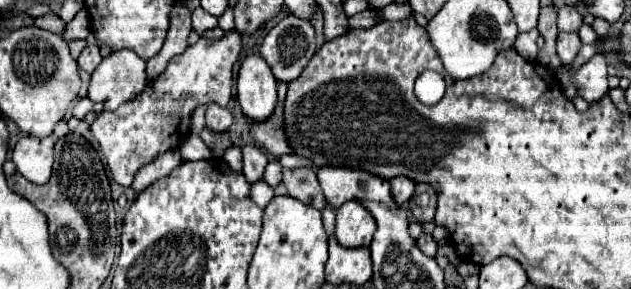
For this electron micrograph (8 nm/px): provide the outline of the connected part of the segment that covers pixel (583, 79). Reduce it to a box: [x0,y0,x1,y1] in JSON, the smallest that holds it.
[557,55,609,105]

